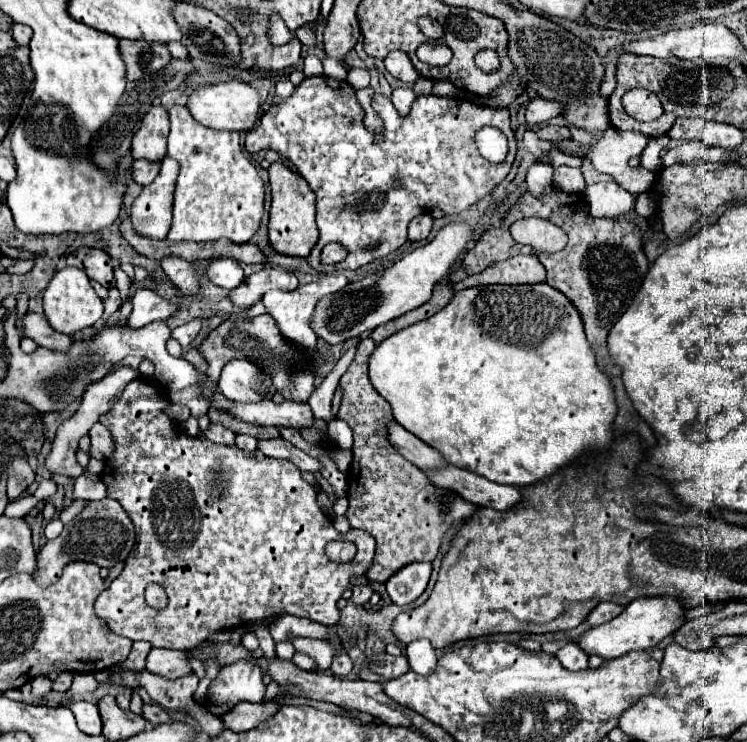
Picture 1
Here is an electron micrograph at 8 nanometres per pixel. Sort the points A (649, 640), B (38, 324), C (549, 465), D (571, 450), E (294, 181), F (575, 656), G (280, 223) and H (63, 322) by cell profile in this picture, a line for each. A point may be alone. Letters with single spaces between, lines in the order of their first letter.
A
B
C D
E G
F
H

